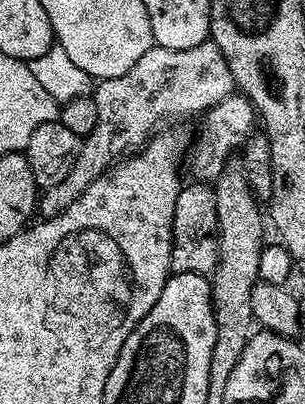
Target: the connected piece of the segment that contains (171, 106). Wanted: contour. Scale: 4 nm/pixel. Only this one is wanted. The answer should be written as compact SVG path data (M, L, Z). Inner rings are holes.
M211 41L195 45L195 49L163 49L154 45L123 73L123 77L100 80L92 92L95 101L95 129L81 140L79 157L71 165L71 173L59 185L46 187L39 195L39 211L50 219L67 209L110 167L136 152L149 142L164 119L204 113L210 107L234 94L231 69Z

